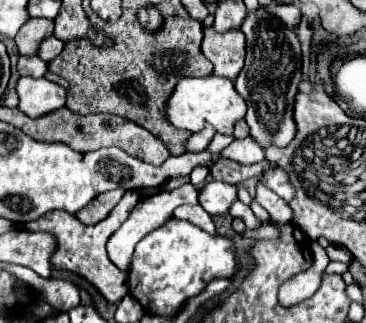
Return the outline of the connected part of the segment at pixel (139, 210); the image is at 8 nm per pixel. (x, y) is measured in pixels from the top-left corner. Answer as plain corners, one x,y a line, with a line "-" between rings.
181,186
181,188
175,188
175,190
163,190
159,194
153,194
153,196
147,196
139,202
139,206
135,206
135,210
131,212
131,216
127,218
127,222
113,234
113,240
107,242
107,252
109,252
109,258
111,262
121,268
121,270
129,270
131,266
131,256
133,256
133,250
137,246
137,242
147,236
149,232
153,232
155,228
159,228
165,220
171,218
173,210
181,204
199,204
199,190
193,190
193,186

